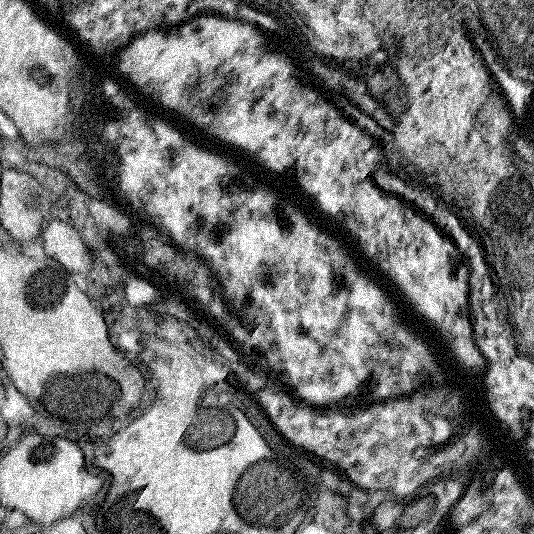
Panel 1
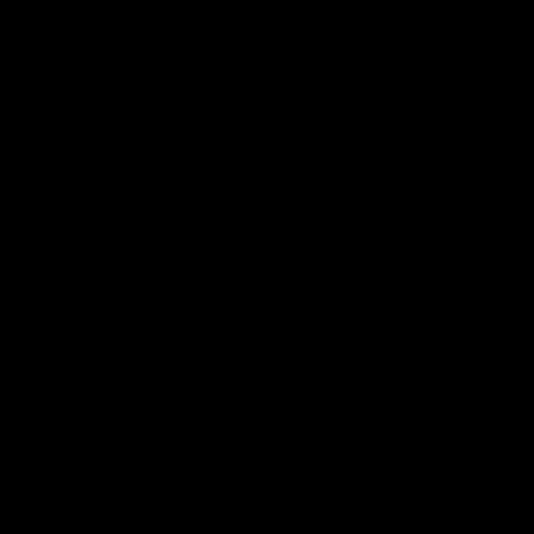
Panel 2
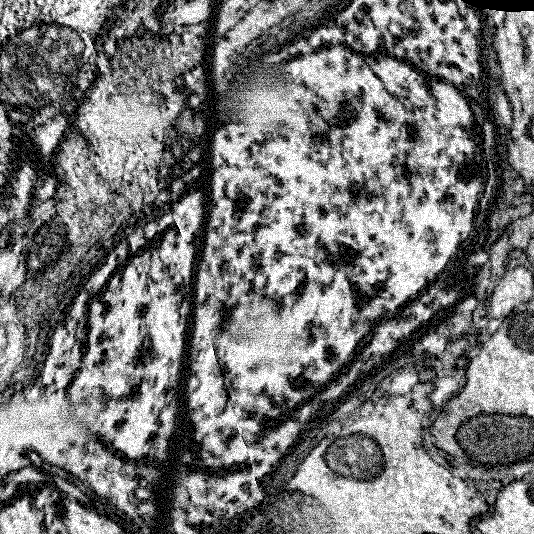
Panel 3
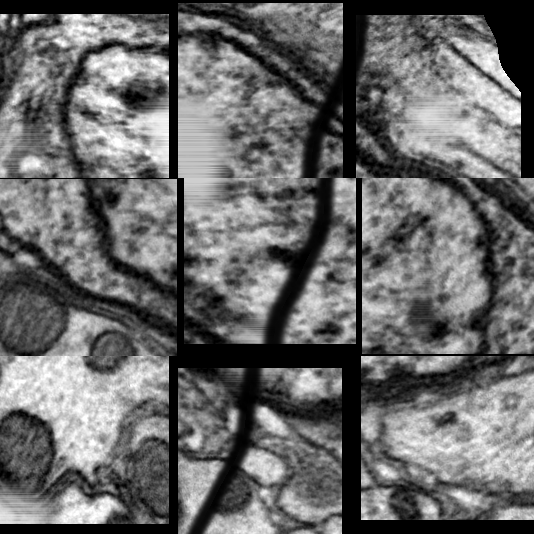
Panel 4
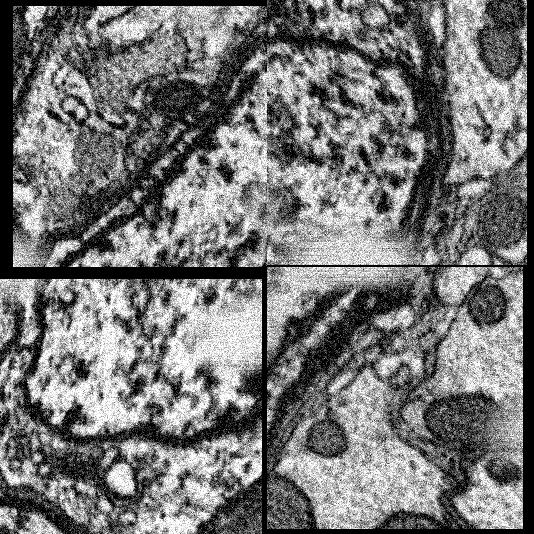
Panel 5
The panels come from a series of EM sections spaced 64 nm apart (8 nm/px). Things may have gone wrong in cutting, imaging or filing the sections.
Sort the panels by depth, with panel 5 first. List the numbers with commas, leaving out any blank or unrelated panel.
5, 4, 1, 3

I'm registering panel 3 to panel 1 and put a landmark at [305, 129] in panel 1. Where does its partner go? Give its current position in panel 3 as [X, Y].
[229, 161]

